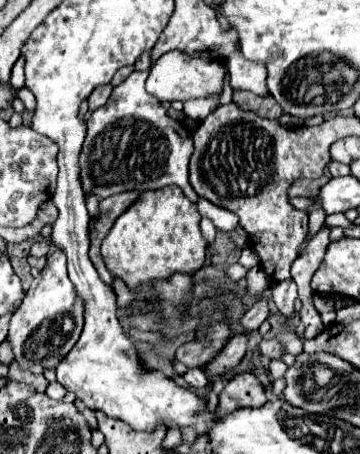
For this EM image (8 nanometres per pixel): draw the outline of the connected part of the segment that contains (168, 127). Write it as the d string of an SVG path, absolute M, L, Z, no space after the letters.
M133 71L121 85L117 85L107 101L107 105L93 111L87 121L87 135L79 155L81 165L81 187L85 195L97 195L99 199L123 193L123 191L155 191L167 185L177 185L189 201L197 203L199 195L193 191L189 183L189 159L193 155L193 139L191 131L179 123L171 121L167 111L159 107L159 101L145 91L145 79L149 71Z

